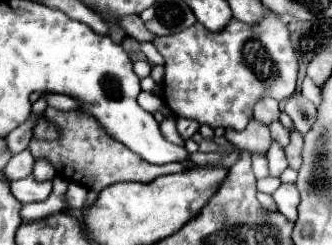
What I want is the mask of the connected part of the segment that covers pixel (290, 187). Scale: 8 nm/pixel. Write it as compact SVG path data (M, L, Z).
M281 184L273 194L277 202L277 210L283 212L291 222L297 220L297 206L299 206L299 192L295 184Z

